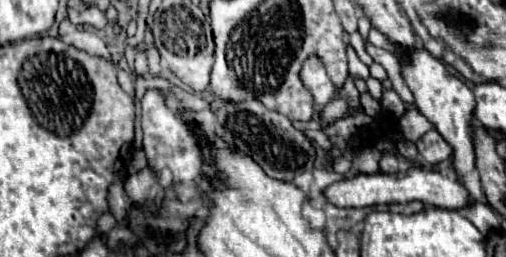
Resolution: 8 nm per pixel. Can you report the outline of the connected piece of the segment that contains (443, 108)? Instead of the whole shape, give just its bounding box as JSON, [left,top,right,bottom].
[369,27,475,175]

